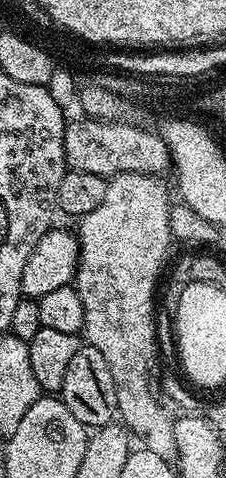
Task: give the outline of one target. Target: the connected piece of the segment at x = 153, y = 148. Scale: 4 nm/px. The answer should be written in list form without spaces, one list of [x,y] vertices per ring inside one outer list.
[[[86,117],[71,119],[65,129],[65,157],[68,168],[81,173],[114,177],[121,173],[166,176],[172,170],[171,155],[155,129],[146,131],[134,122],[107,122]]]

